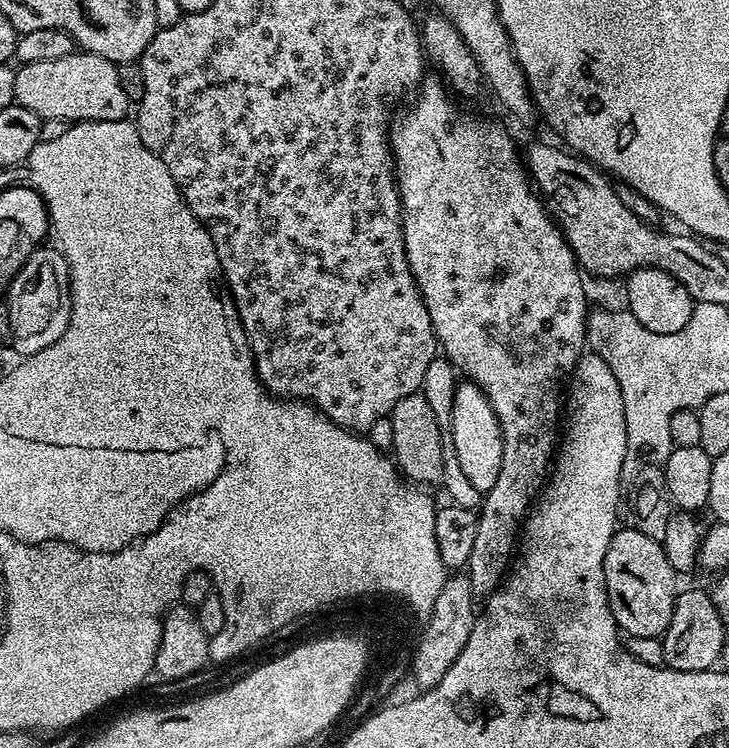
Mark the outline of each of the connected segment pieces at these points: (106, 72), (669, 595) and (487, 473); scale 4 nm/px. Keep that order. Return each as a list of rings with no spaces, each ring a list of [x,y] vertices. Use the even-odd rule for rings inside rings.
[[[77,50],[55,62],[30,62],[16,68],[16,103],[40,116],[41,121],[62,119],[122,120],[129,115],[130,103],[118,80],[117,65],[92,52]]]
[[[621,527],[612,535],[612,541],[606,550],[604,577],[617,629],[625,637],[663,637],[670,626],[678,595],[678,573],[670,566],[663,543],[654,538],[646,538],[646,534],[642,534],[637,528]]]
[[[471,382],[457,383],[456,393],[454,394],[454,410],[452,411],[452,437],[454,438],[454,450],[458,454],[458,462],[462,465],[462,471],[466,473],[466,479],[481,494],[488,492],[494,482],[498,482],[498,470],[502,470],[502,430],[500,420],[494,414],[490,402],[484,396],[483,390],[477,384]]]

